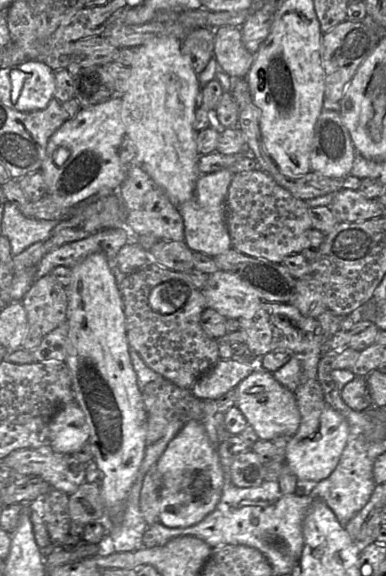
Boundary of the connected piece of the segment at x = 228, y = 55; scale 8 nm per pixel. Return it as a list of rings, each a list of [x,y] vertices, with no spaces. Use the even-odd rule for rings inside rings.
[[[240,27],[215,29],[214,56],[219,68],[232,78],[246,78],[254,54],[244,46]]]

